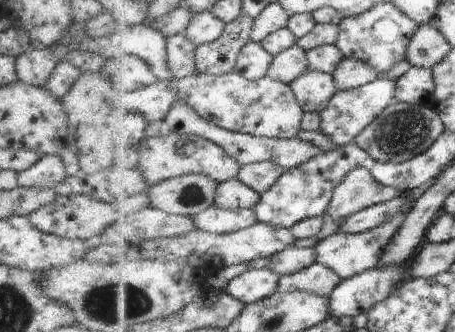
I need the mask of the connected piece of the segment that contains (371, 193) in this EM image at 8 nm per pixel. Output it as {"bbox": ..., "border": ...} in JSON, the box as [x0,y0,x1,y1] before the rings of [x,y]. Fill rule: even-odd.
{"bbox":[327,166,402,225],"border":[[[357,166],[343,184],[335,190],[330,211],[327,212],[337,225],[343,224],[353,214],[363,212],[371,203],[395,200],[402,194],[399,188],[379,182],[367,166]]]}

